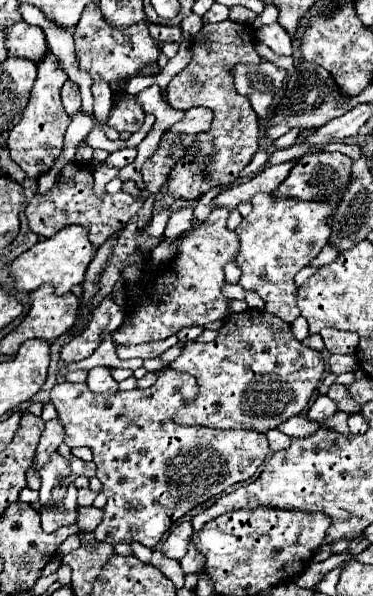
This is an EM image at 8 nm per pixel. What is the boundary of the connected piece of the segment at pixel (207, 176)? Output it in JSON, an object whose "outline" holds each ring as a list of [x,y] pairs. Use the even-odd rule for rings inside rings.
{"outline":[[[234,20],[204,24],[192,38],[192,60],[170,80],[166,98],[170,106],[178,110],[188,110],[192,106],[210,108],[214,118],[210,130],[196,134],[194,146],[186,148],[186,154],[172,166],[166,182],[166,194],[184,200],[198,200],[216,186],[234,184],[240,178],[240,172],[252,162],[260,140],[260,122],[248,100],[236,92],[232,72],[228,74],[228,68],[232,68],[232,64],[260,62],[266,60],[256,52],[256,30],[250,24],[240,24]]]}

